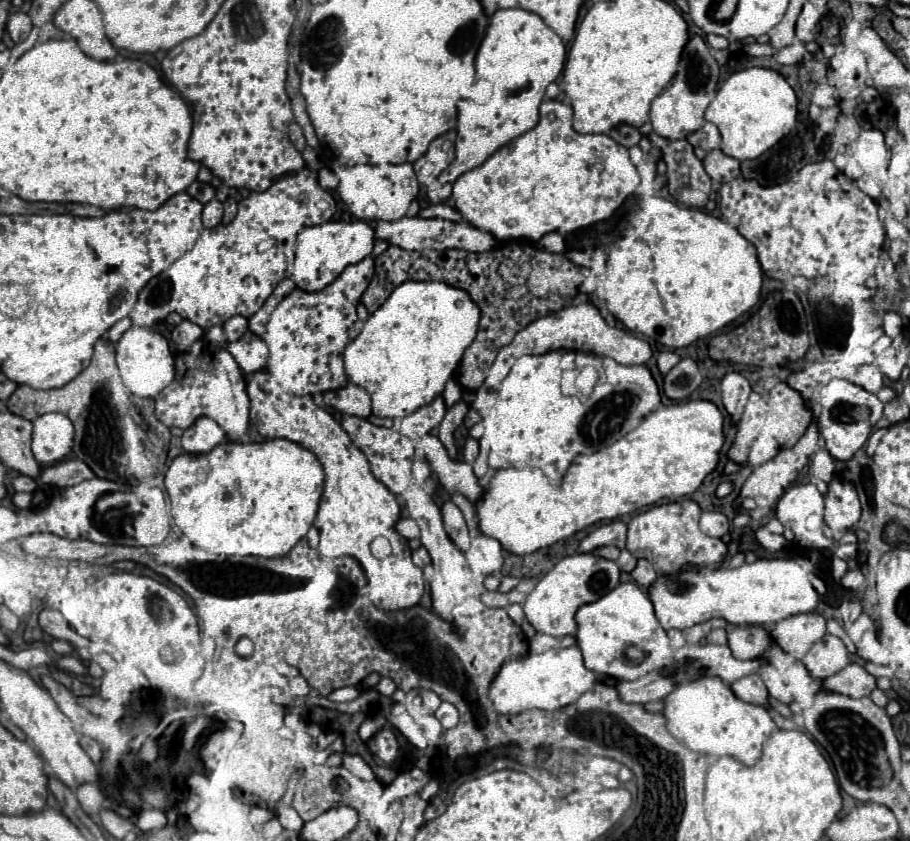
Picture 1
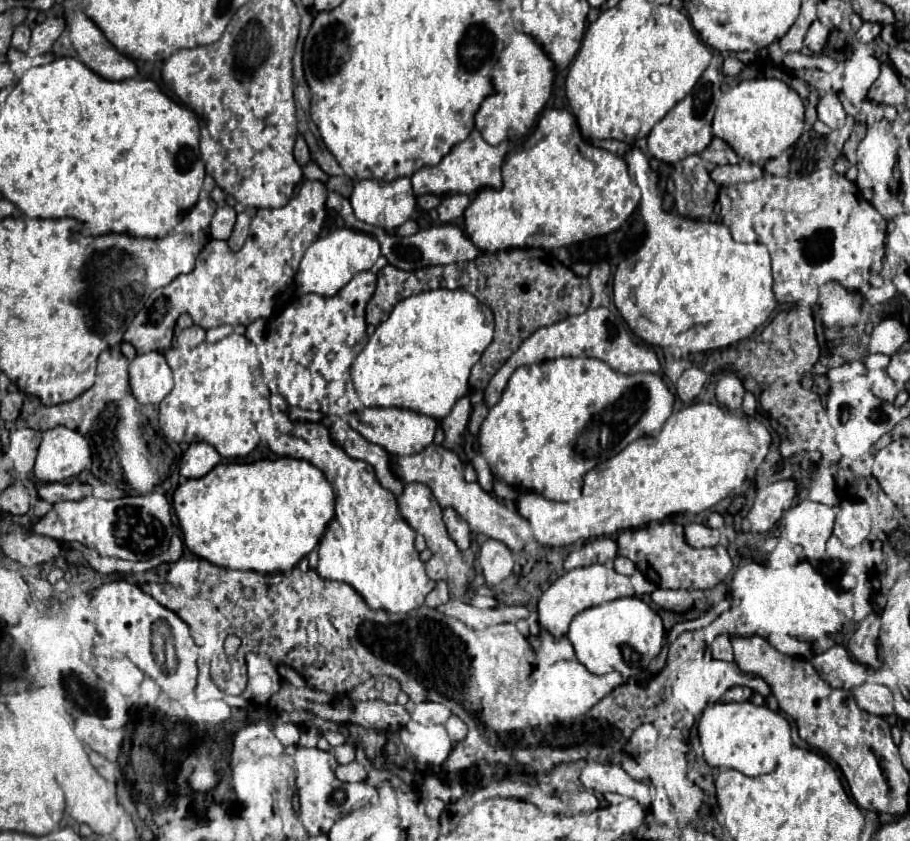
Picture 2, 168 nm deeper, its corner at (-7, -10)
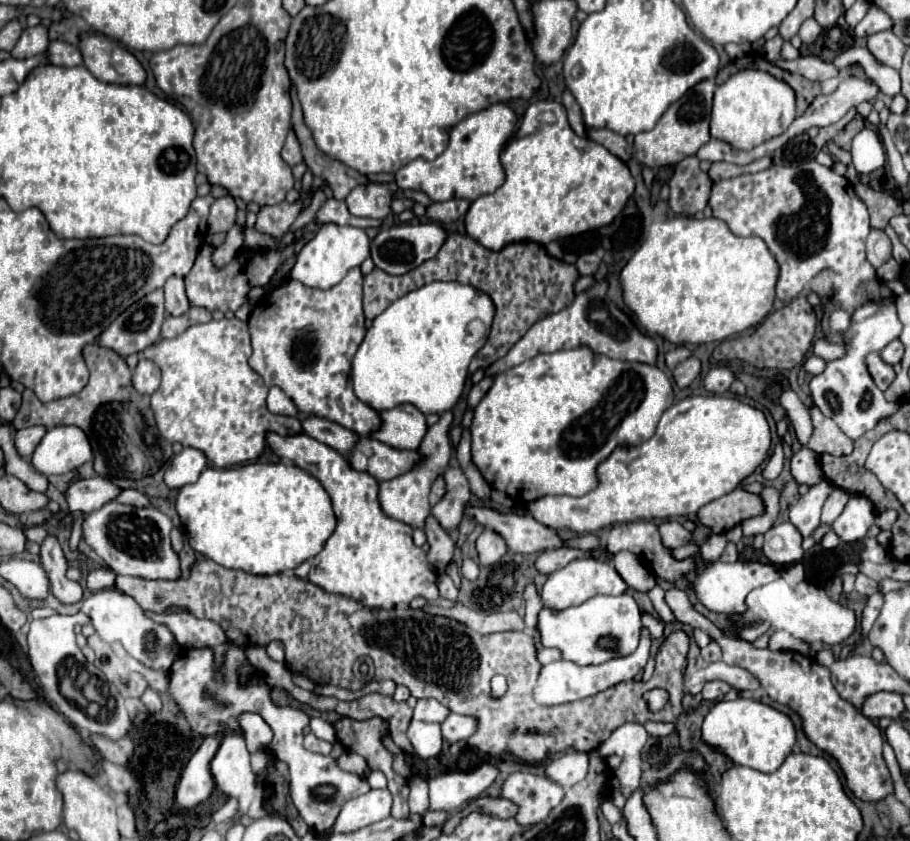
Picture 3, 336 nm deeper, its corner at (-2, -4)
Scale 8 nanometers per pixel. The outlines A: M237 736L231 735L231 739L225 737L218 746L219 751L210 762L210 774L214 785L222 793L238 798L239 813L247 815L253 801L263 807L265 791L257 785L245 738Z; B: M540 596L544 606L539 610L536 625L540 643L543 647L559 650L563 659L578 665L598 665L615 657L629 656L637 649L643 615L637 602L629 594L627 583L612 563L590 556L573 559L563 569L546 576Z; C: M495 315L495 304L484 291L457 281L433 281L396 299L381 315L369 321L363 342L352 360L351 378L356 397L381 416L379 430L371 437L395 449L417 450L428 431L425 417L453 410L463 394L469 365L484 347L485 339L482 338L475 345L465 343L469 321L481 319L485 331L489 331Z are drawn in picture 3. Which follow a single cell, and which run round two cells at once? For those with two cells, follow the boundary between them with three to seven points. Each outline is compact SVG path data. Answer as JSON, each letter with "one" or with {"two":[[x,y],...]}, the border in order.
{"A":"one","B":{"two":[[628,591],[615,595],[595,594],[580,604],[560,610],[544,606]]},"C":{"two":[[379,412],[399,404],[410,403],[426,415]]}}

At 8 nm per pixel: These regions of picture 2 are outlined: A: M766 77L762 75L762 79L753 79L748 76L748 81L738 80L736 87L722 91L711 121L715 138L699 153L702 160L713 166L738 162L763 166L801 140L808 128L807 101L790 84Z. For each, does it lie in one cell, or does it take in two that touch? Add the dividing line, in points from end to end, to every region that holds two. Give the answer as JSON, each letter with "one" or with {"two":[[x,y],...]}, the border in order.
{"A":{"two":[[715,137],[721,138],[732,149],[739,161]]}}

